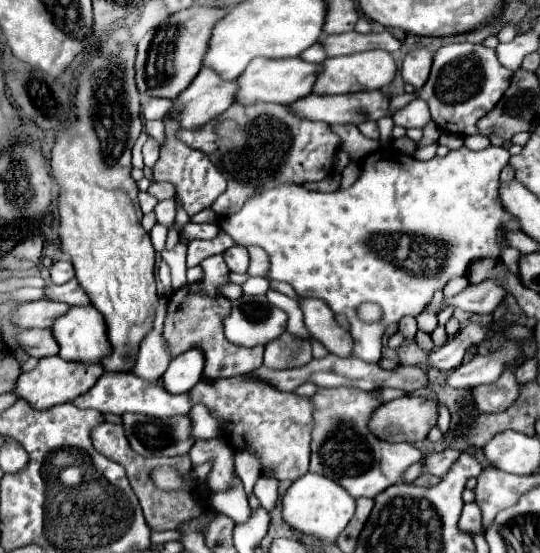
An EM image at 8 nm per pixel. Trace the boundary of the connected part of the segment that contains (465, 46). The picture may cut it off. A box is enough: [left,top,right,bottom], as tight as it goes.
[416,43,512,135]

